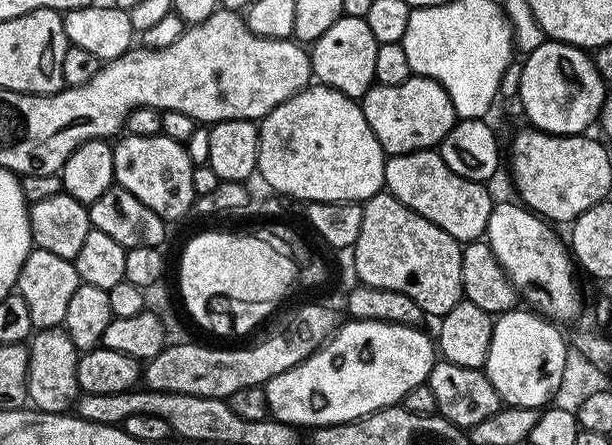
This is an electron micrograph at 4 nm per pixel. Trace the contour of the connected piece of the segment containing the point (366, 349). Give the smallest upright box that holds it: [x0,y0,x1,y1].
[264,320,436,427]

